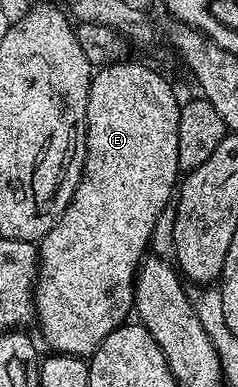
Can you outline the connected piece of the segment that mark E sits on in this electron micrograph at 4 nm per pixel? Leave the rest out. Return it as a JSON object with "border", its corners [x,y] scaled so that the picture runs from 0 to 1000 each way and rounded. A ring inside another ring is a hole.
{"border":[[[471,158],[420,171],[382,196],[374,261],[366,264],[366,377],[345,403],[349,450],[332,455],[332,475],[265,545],[265,558],[206,592],[197,610],[160,630],[164,713],[147,718],[147,824],[164,835],[164,855],[189,884],[214,894],[218,910],[256,917],[324,917],[378,922],[399,904],[475,860],[483,845],[513,845],[538,832],[567,791],[567,713],[584,705],[584,685],[601,677],[634,636],[634,605],[676,545],[723,522],[727,496],[761,463],[752,439],[752,398],[744,395],[744,313],[752,310],[756,258],[735,258],[735,235],[647,183],[601,163],[517,163]]]}

